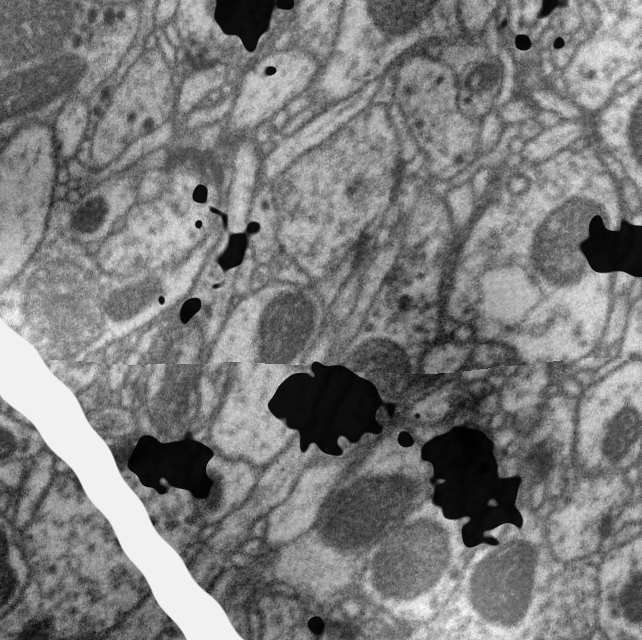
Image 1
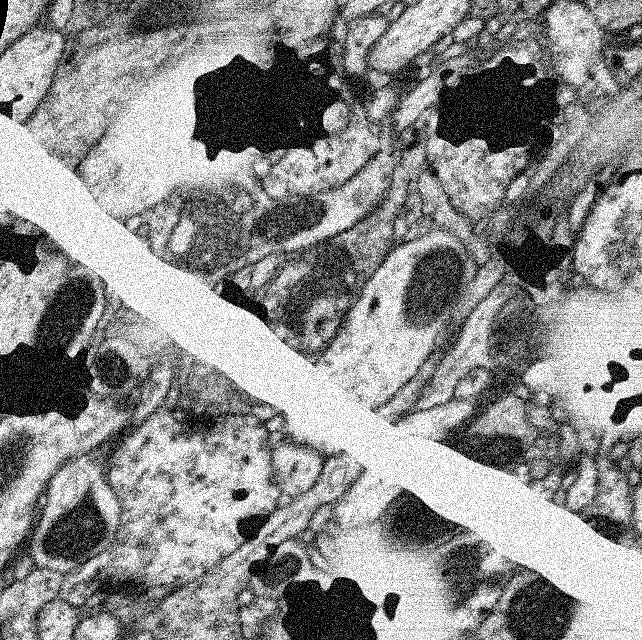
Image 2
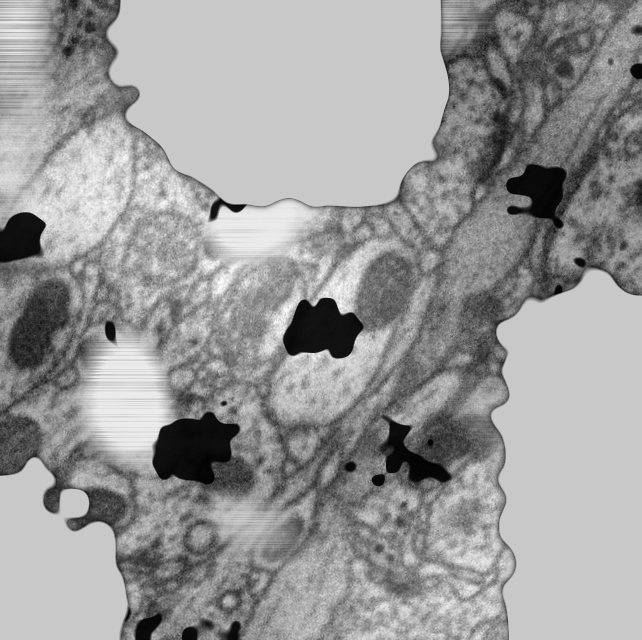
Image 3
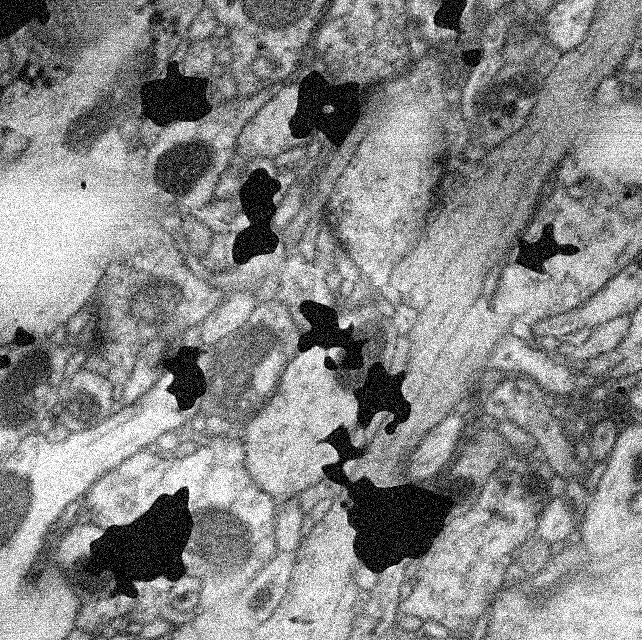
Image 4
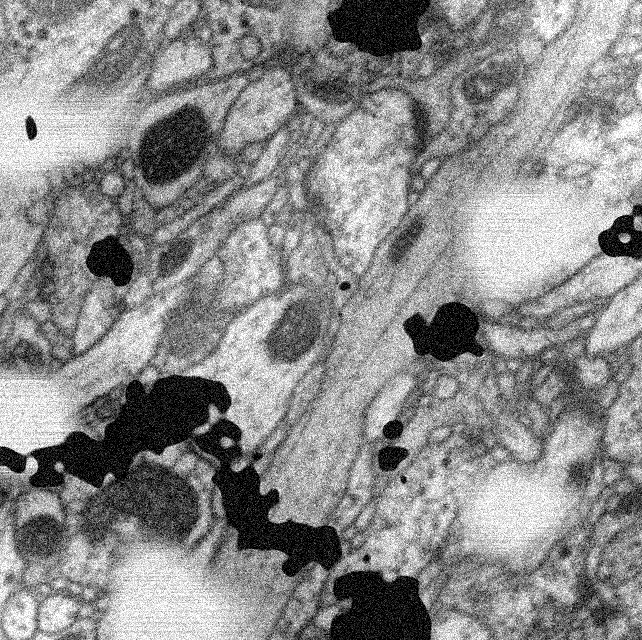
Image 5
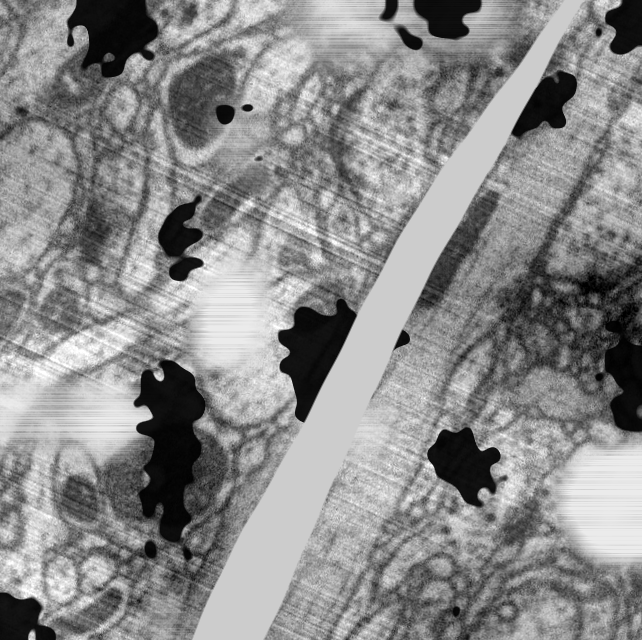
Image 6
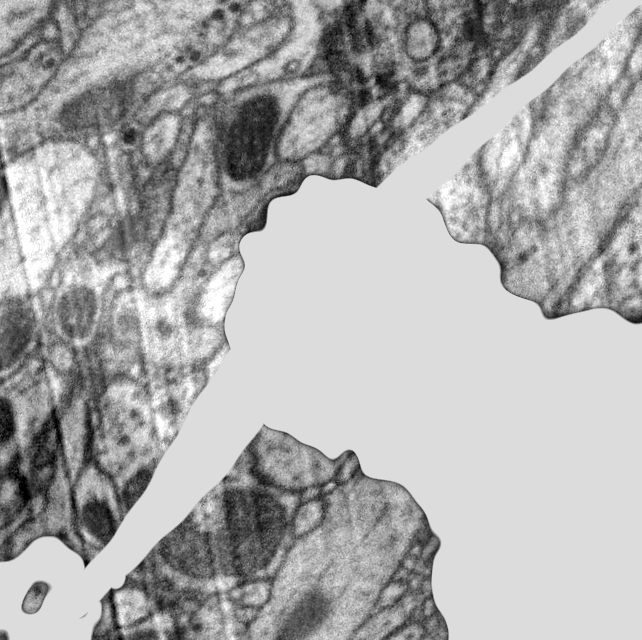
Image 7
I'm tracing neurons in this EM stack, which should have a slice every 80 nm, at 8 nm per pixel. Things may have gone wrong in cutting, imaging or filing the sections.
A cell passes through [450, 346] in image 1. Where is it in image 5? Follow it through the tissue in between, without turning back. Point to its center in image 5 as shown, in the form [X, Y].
[601, 278]

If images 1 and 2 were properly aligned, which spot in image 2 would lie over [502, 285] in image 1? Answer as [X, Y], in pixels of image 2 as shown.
[621, 247]

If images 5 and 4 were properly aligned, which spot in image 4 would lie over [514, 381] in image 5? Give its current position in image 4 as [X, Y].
[573, 416]

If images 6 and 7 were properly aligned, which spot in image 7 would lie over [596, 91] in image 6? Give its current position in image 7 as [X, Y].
[631, 137]

